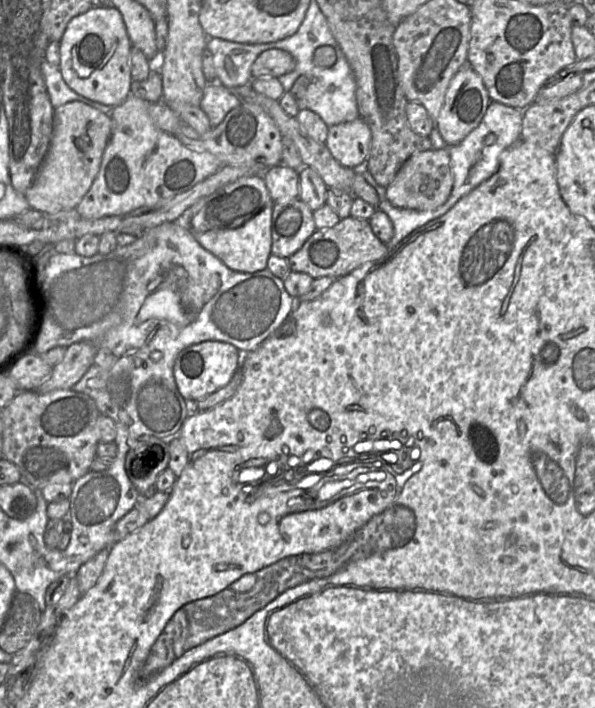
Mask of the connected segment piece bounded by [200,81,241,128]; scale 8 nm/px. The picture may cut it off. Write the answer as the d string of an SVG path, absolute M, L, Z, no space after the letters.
M209 82L200 102L201 109L206 113L212 128L217 127L241 100L229 89L217 82Z

